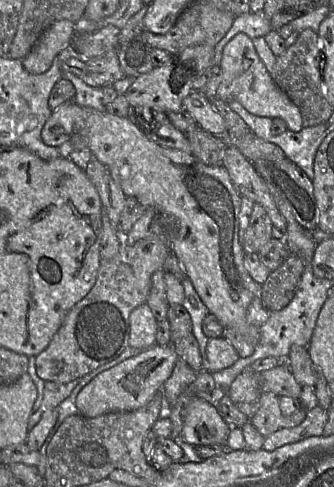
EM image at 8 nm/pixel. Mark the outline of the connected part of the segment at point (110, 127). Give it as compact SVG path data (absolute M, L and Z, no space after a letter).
M68 101L52 111L42 128L41 139L45 145L58 148L70 141L74 134L87 139L94 158L108 168L114 181L127 197L135 197L144 207L154 207L159 213L175 219L176 228L170 234L170 248L181 263L186 277L191 280L210 314L213 314L225 329L235 329L256 346L260 331L259 327L247 320L247 309L252 300L260 295L261 285L251 278L243 264L245 253L239 239L241 196L227 170L222 165L205 165L192 153L159 145L129 117L118 117Z

